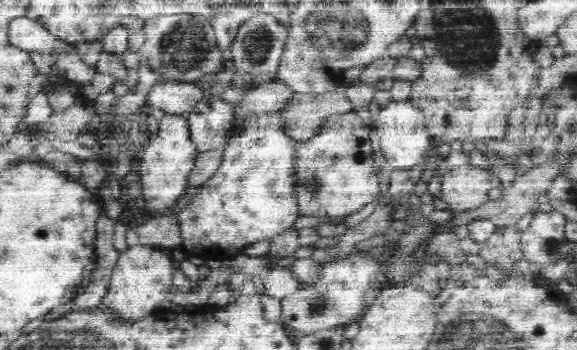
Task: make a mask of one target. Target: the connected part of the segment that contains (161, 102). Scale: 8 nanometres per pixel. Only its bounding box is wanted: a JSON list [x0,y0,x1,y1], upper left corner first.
[146,81,214,115]

